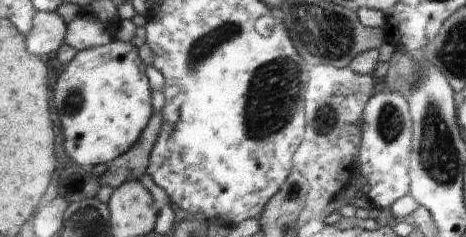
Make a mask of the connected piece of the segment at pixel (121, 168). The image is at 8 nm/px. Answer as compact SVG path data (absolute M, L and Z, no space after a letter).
M154 114L150 126L142 134L141 140L129 152L122 154L113 161L113 165L101 176L101 184L113 188L120 187L124 182L137 181L143 174L148 174L151 154L155 148L155 141L160 134L162 116Z

